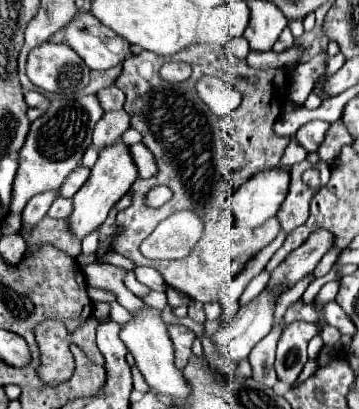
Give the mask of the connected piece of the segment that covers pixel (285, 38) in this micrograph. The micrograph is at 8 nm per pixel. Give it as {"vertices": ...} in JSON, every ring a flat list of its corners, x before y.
{"vertices":[[286,27,280,34,278,40,276,41,276,43,274,44,272,49,275,52,280,53,280,52,286,50,286,48,290,48,290,46,292,46,294,41,295,40,291,33,290,28]]}

